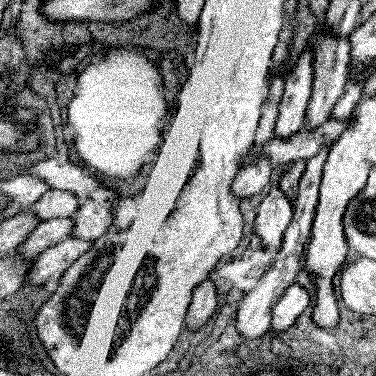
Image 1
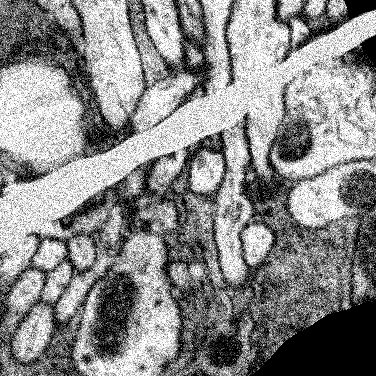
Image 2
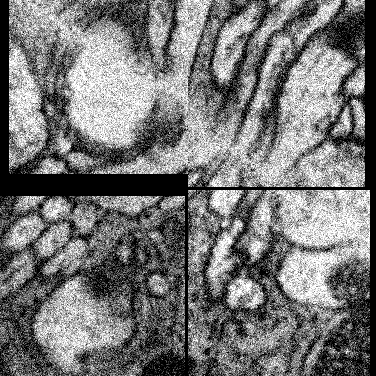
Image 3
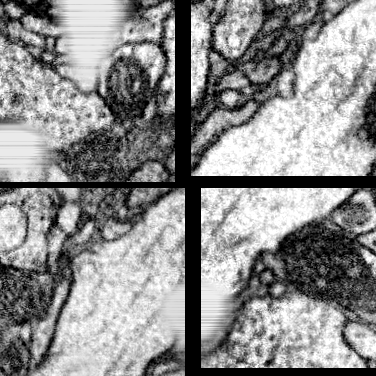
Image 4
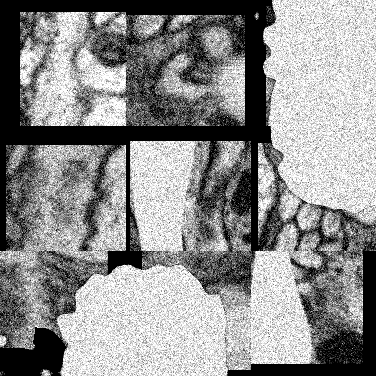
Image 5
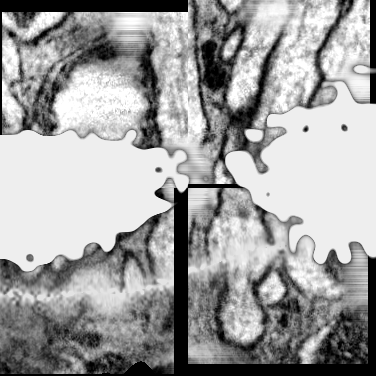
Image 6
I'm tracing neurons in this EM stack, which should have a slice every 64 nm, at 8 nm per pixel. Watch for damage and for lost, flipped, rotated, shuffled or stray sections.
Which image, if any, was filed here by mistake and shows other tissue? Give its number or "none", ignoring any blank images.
4

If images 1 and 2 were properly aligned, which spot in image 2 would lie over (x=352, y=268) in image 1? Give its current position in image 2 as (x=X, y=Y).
(x=299, y=193)

